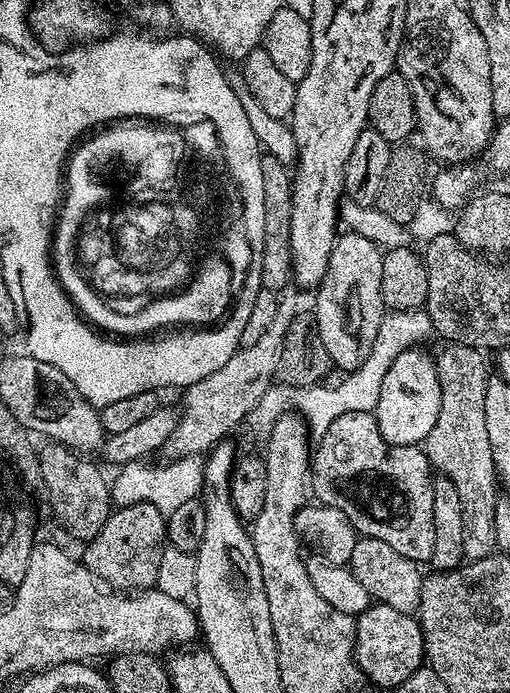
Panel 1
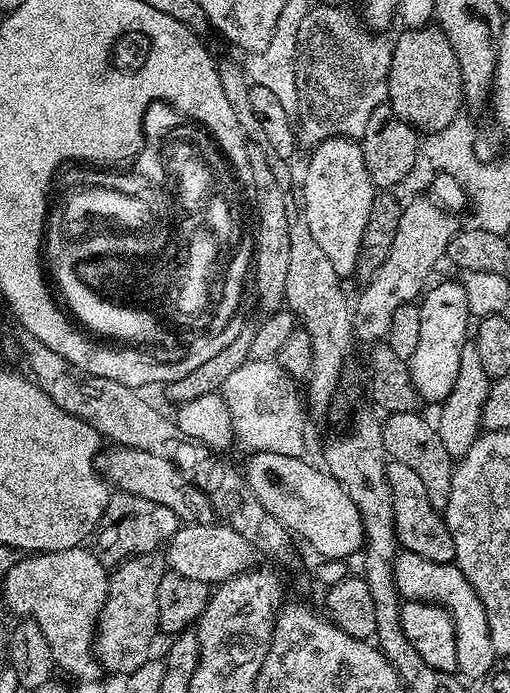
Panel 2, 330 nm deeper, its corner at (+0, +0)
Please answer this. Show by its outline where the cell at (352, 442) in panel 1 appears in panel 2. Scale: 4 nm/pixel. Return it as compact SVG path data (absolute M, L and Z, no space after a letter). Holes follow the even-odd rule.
M396 459L388 461L388 485L392 491L392 509L399 543L411 552L417 552L431 560L452 562L456 559L454 538L448 529L441 509L430 502L426 494L426 486L422 486L422 478L414 474L414 470L406 462Z

